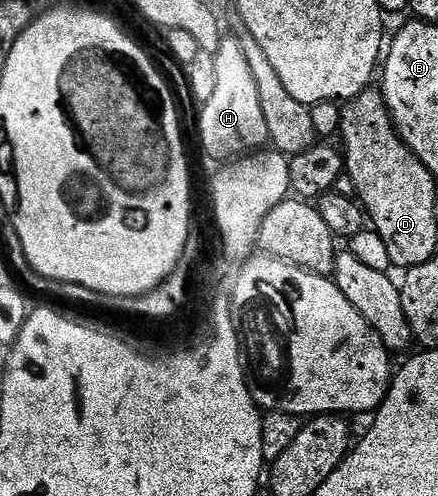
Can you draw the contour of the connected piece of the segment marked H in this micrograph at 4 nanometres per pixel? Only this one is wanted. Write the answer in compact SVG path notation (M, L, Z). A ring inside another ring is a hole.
M222 38L212 57L215 61L215 89L209 100L199 107L201 147L213 159L233 161L269 143L267 121L263 121L263 109L259 106L255 77L251 77L251 65L247 65L247 57L243 57L243 49L237 44L236 38Z

